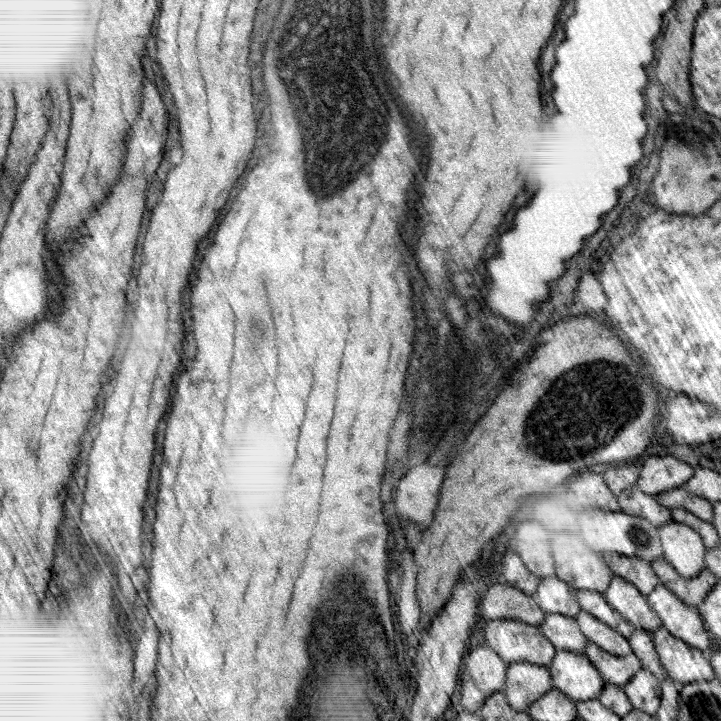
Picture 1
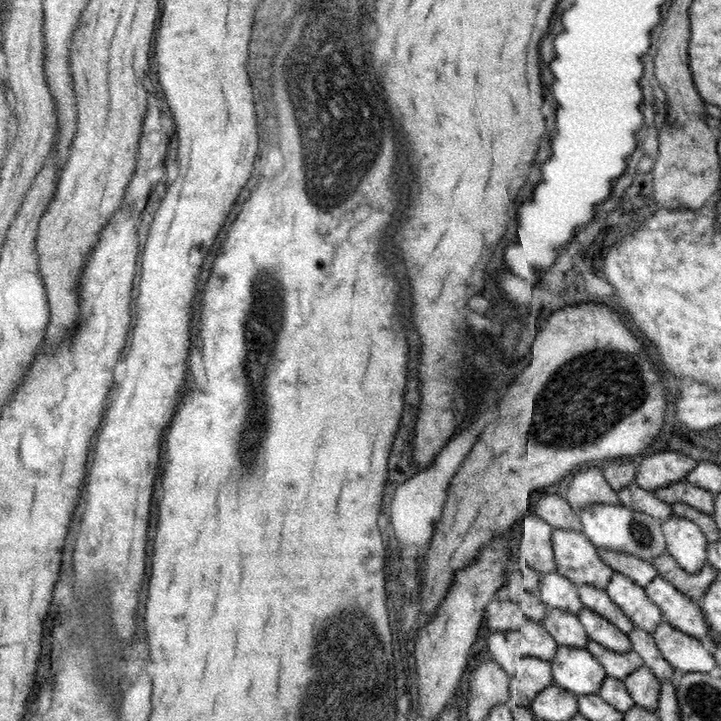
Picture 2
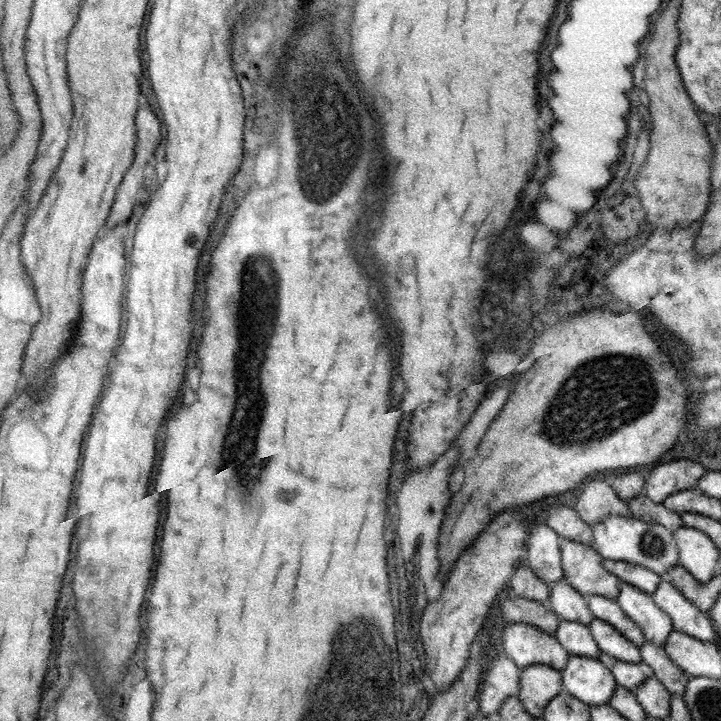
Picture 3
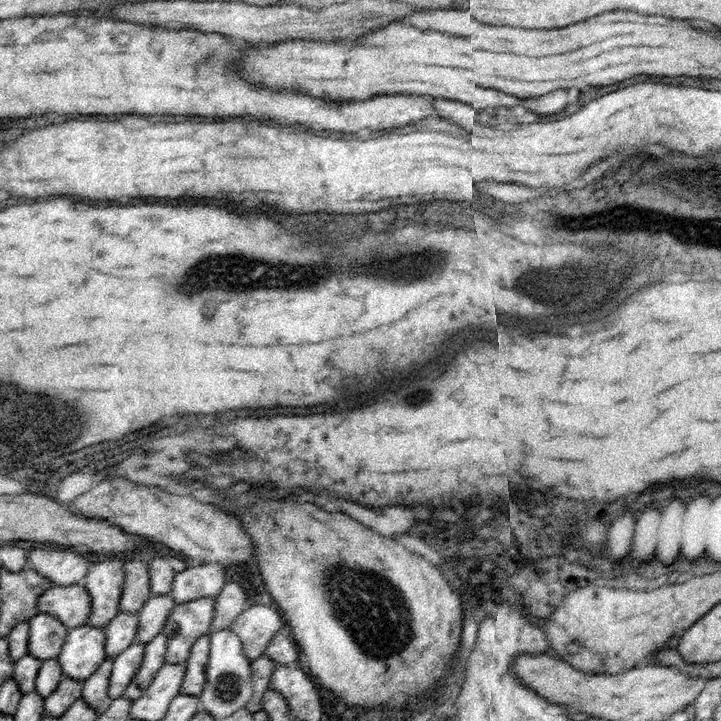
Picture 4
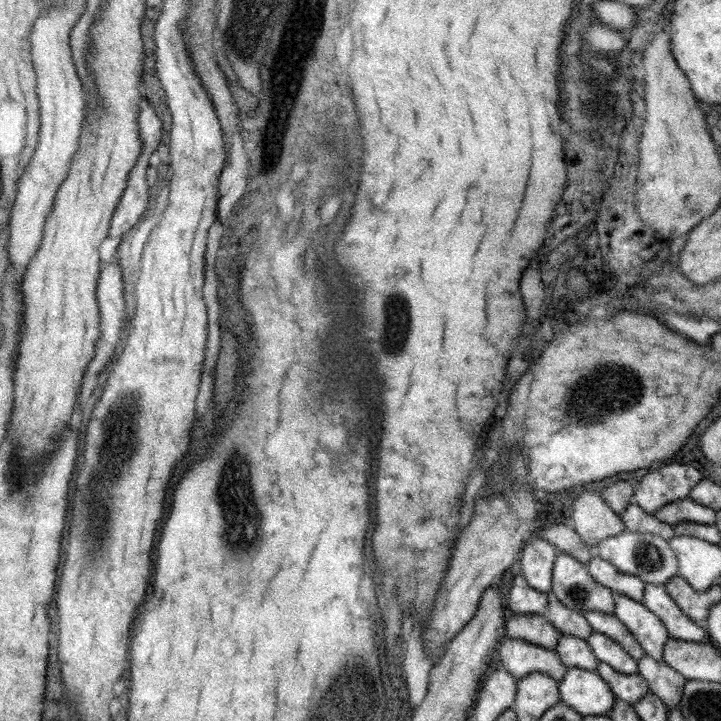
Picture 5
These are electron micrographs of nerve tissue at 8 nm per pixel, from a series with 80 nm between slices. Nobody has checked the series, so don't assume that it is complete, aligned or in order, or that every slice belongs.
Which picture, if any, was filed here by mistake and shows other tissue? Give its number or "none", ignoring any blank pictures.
none

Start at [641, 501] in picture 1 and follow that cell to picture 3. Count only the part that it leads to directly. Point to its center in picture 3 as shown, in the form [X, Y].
[641, 509]

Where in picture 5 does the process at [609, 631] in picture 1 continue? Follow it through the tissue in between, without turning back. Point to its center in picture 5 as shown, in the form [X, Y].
[606, 650]

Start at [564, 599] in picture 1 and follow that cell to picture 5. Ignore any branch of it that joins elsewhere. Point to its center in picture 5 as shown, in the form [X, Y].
[566, 620]

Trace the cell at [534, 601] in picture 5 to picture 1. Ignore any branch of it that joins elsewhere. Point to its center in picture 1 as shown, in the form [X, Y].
[514, 573]

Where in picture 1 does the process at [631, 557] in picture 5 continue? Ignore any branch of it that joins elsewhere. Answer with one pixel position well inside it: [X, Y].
[615, 533]

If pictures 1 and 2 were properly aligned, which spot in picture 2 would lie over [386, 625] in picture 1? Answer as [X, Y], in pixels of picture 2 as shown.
[387, 634]

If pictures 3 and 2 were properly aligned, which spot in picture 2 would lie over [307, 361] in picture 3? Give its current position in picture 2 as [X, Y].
[316, 367]

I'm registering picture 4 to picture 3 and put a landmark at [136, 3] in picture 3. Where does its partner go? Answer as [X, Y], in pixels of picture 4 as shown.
[673, 69]

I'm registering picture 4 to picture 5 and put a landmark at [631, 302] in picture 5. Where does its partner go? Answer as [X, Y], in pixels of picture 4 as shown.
[470, 625]

